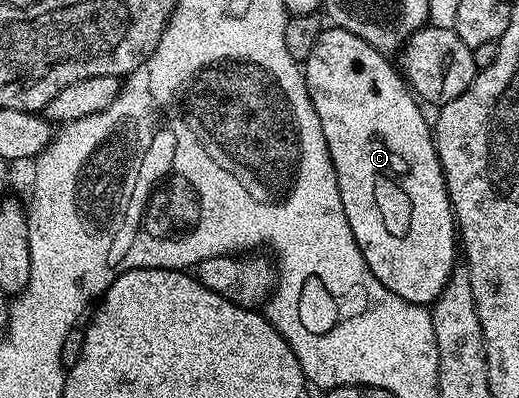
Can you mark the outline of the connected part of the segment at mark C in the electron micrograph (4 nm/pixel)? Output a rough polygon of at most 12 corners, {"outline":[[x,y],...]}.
{"outline":[[332,25],[303,64],[370,273],[431,305],[458,228],[430,119]]}

